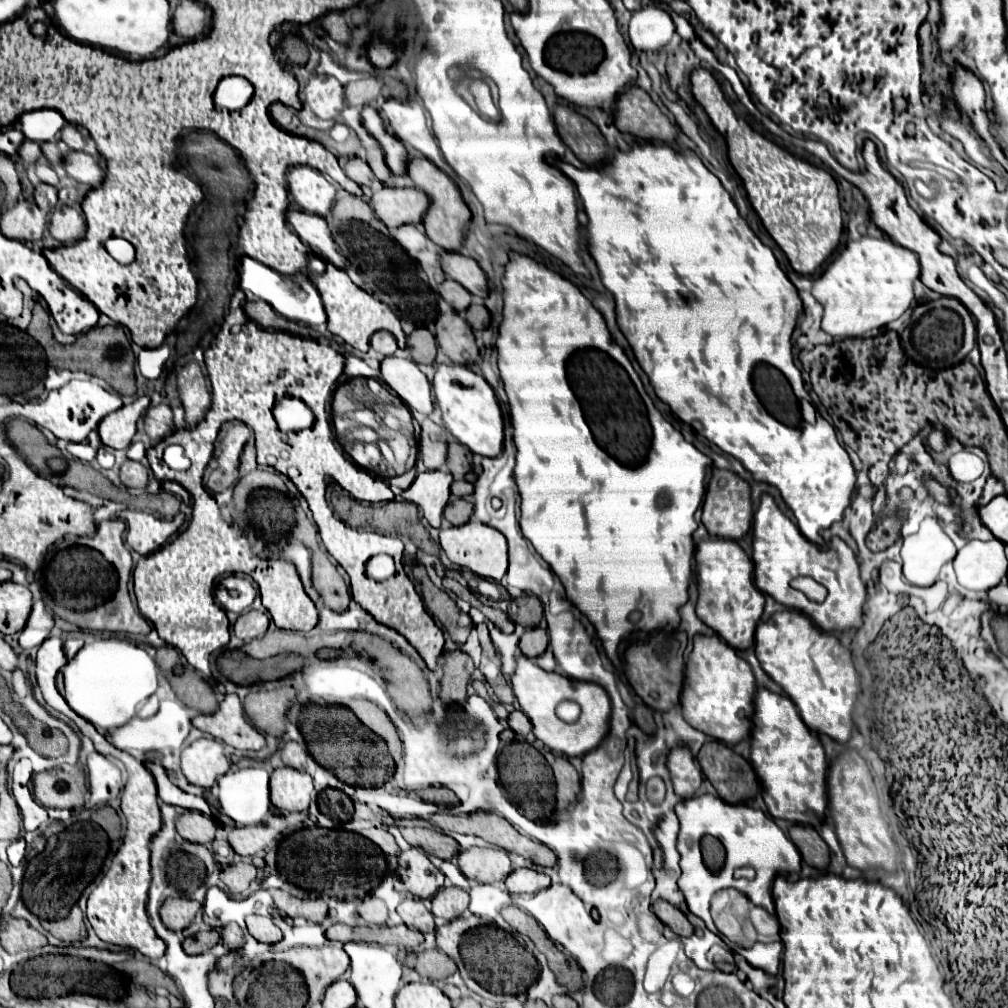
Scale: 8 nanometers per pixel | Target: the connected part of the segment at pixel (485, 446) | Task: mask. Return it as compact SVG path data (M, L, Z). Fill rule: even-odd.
M436 364L436 374L432 380L434 386L434 398L436 406L442 410L442 420L448 432L464 446L468 446L472 452L482 456L498 456L502 452L502 440L504 440L504 424L500 406L494 398L494 392L490 384L476 372L472 372L468 366L458 364ZM454 382L460 382L462 386L454 386Z

